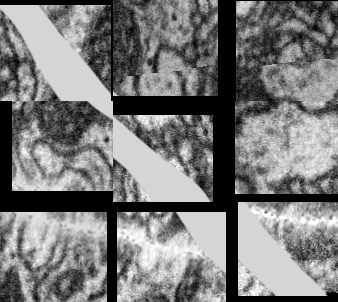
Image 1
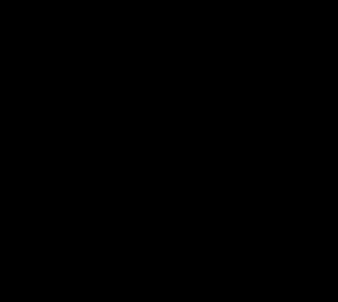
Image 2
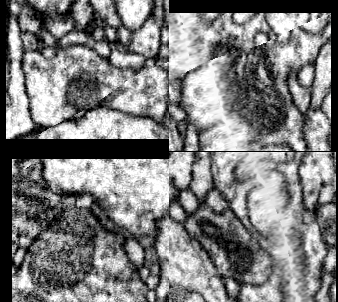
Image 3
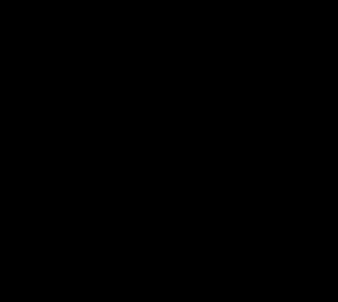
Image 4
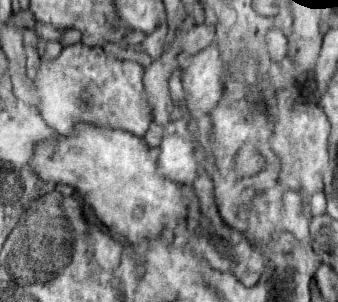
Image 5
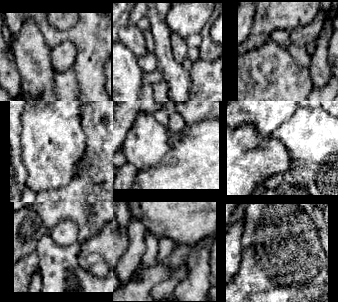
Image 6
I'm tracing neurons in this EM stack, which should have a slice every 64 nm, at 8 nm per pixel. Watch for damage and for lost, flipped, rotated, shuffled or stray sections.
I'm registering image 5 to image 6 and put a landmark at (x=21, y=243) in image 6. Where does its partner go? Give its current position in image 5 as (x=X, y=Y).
(x=329, y=253)

